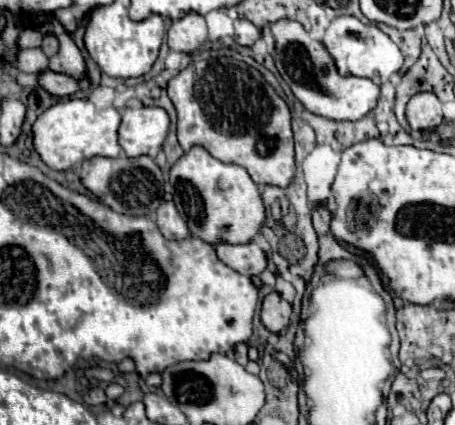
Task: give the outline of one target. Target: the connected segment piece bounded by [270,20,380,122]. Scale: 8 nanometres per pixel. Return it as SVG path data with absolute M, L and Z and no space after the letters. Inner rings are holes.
M280 20L270 26L276 38L276 52L274 62L280 76L290 86L292 94L304 104L304 108L312 114L320 114L328 120L360 120L364 118L378 102L380 88L370 78L356 78L356 76L340 76L330 54L324 50L320 40L310 38L310 34L292 20Z

